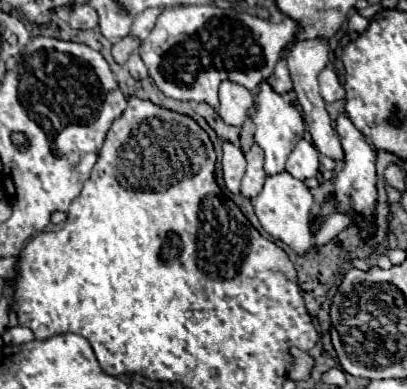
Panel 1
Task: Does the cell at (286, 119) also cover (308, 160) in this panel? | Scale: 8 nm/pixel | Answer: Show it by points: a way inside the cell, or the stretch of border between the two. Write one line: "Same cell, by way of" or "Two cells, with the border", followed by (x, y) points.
Two cells, with the border (285, 170), (285, 164), (288, 155), (292, 153), (294, 147), (296, 147), (297, 142), (300, 141), (300, 139), (307, 137)

